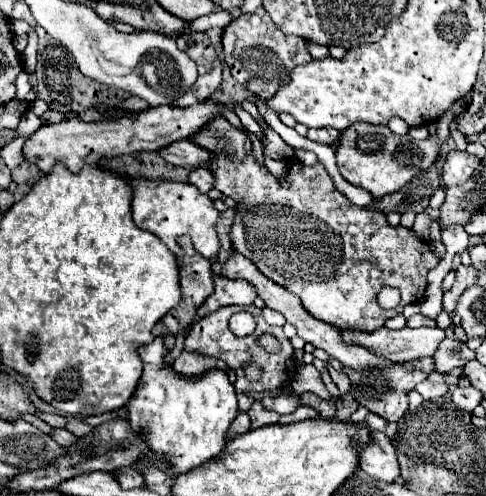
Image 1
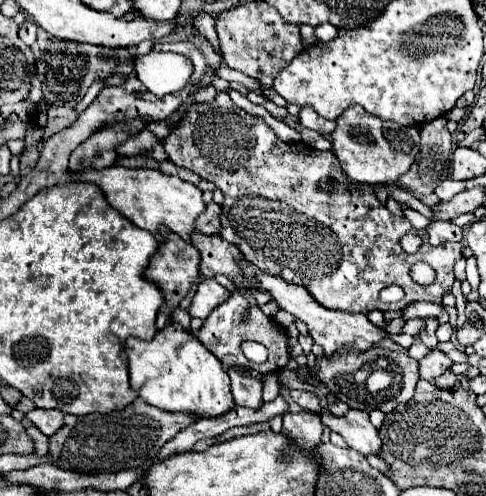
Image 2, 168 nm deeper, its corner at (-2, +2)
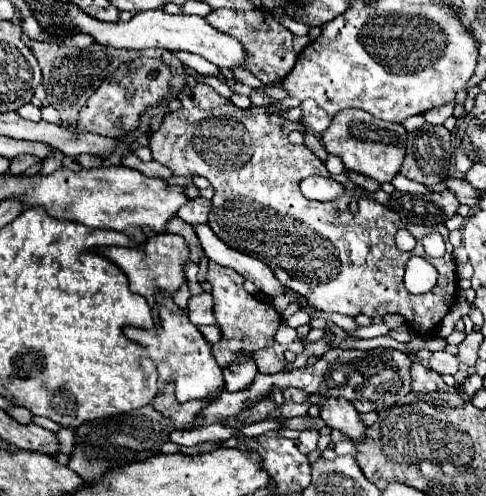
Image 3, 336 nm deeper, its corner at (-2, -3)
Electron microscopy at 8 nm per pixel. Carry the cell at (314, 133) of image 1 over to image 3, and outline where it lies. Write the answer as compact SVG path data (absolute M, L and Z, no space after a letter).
M303 101L301 103L301 111L303 111L303 125L311 131L311 133L323 133L329 125L331 125L331 117L315 103L315 101Z

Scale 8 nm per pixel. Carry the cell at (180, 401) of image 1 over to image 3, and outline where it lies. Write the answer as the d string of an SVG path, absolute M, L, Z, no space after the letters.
M159 293L157 303L161 307L159 325L155 325L151 331L125 327L123 333L127 339L139 343L147 351L147 355L151 355L151 359L157 367L157 375L159 375L159 393L163 393L165 385L173 385L175 399L179 403L195 401L195 399L205 401L209 397L219 399L219 395L225 389L225 381L223 381L221 367L215 363L215 359L211 355L211 345L203 339L199 329L187 319L187 313L183 309L179 309L171 297Z

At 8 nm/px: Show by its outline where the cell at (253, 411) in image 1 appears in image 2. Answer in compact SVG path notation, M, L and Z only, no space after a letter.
M237 366L229 368L227 372L229 372L229 378L231 378L231 394L235 398L235 404L247 406L247 408L259 408L263 404L263 398L261 398L263 384L261 384L261 380L239 370Z

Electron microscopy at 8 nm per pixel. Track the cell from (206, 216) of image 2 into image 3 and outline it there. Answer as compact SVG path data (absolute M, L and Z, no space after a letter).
M197 197L197 199L191 199L183 209L179 209L179 217L189 225L201 225L201 223L207 223L209 211L211 211L211 201Z

